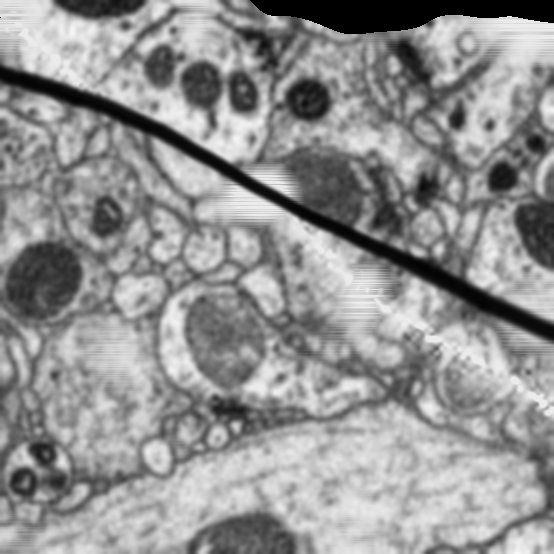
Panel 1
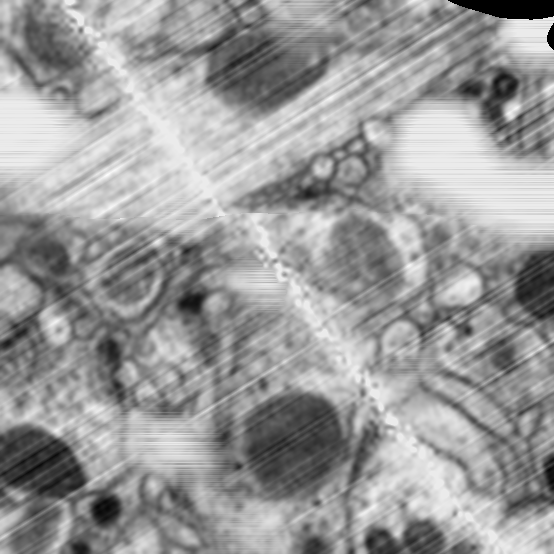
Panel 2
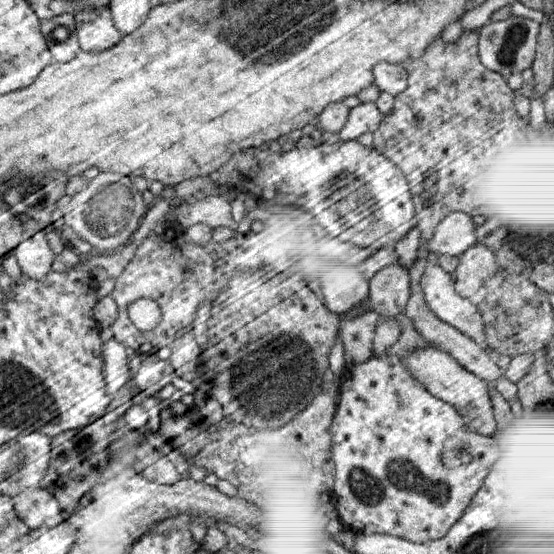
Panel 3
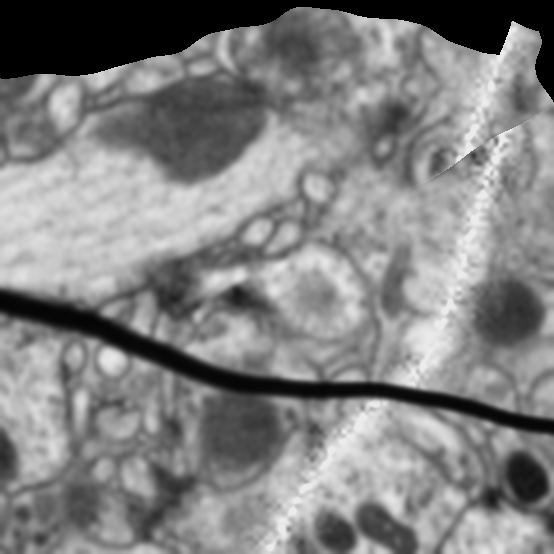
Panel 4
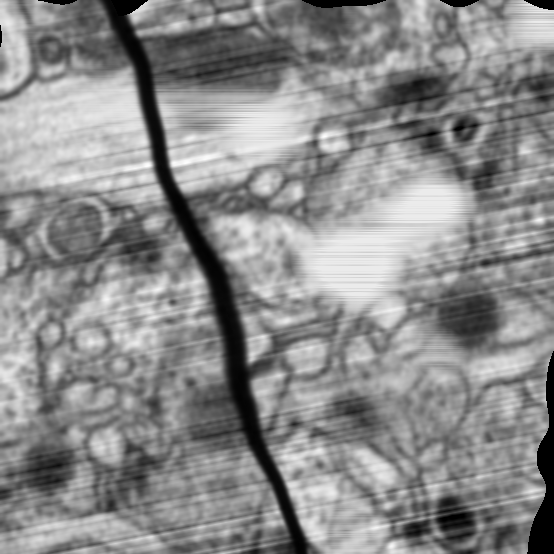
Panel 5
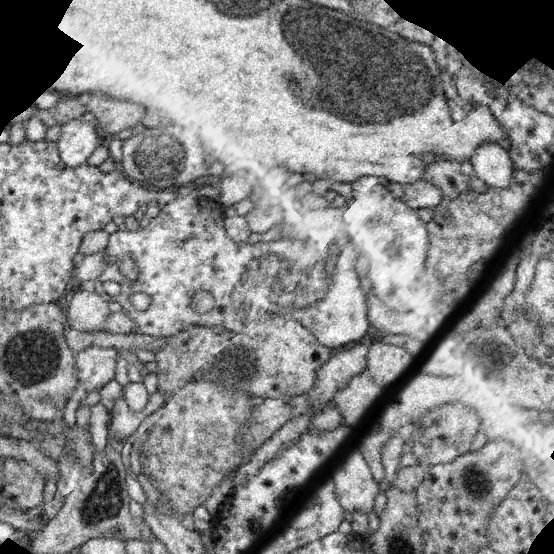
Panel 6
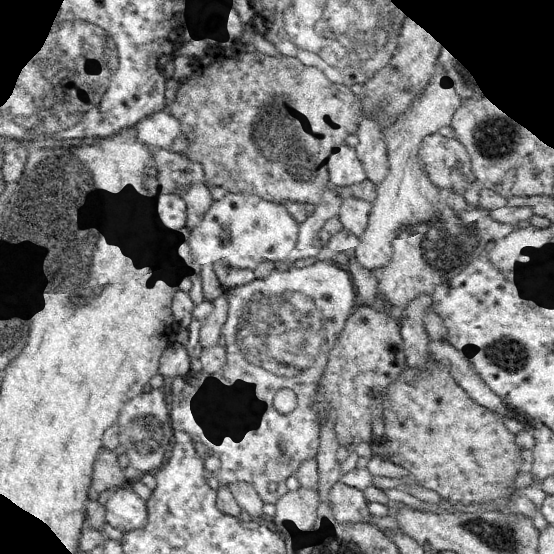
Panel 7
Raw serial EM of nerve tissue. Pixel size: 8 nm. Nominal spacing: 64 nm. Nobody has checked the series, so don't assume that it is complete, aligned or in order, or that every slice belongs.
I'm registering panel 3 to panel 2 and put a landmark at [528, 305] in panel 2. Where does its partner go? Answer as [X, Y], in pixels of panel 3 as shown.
[516, 251]

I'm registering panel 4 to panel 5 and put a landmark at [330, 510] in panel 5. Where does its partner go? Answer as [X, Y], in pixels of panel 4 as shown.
[405, 481]

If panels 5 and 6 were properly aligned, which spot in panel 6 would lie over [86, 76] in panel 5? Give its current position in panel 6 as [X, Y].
[212, 6]

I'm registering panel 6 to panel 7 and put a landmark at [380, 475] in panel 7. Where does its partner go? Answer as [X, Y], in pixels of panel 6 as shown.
[130, 397]

